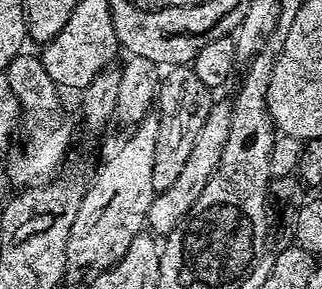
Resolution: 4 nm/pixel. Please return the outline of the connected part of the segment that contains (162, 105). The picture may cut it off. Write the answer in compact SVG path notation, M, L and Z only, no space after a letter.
M176 64L168 68L160 78L155 102L159 123L152 174L153 187L157 193L173 185L174 179L182 172L182 167L190 156L190 150L193 149L194 140L201 133L209 109L215 102L214 96L211 95L212 92L203 86L197 78L196 71L188 64Z

